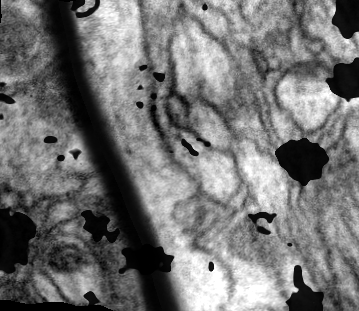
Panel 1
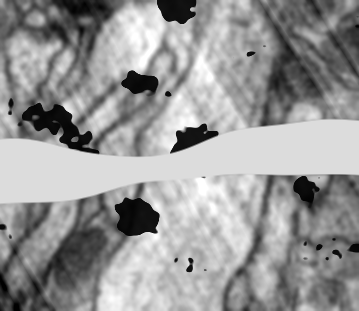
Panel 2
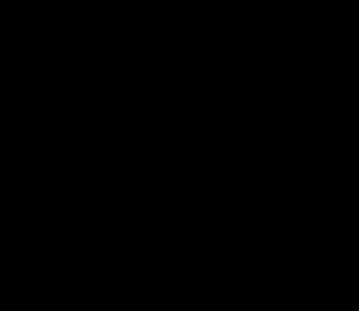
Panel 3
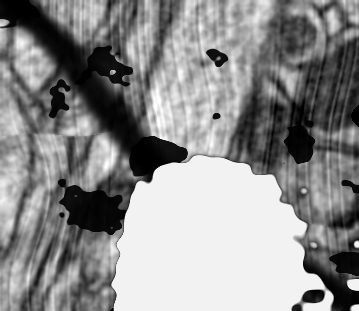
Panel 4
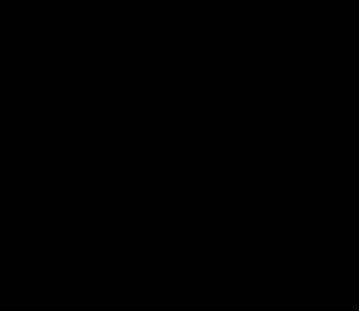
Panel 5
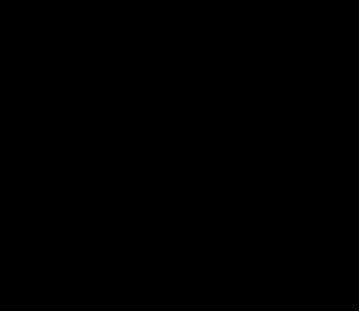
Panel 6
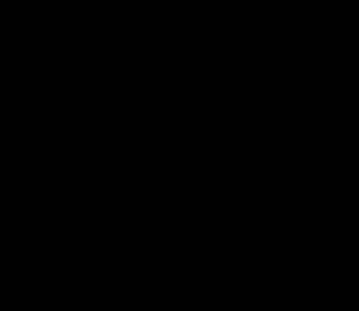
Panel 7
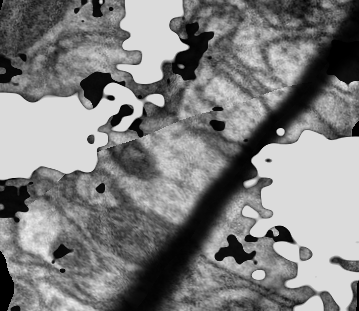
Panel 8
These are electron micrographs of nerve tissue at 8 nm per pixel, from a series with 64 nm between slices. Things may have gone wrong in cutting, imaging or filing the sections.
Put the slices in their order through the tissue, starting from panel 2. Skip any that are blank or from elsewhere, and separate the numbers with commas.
2, 4, 1, 8

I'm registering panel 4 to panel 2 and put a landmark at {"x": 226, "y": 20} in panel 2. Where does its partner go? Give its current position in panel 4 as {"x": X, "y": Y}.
{"x": 182, "y": 62}

